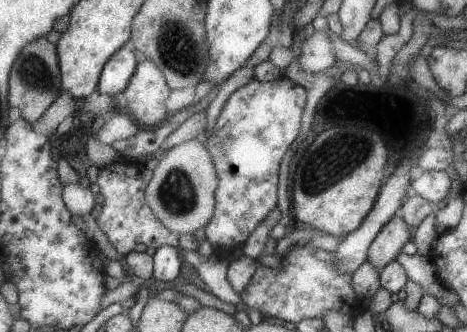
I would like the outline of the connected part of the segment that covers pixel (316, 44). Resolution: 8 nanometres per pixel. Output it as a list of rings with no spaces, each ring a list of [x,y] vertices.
[[[313,31],[313,33],[303,41],[302,51],[296,57],[296,63],[302,71],[316,73],[329,69],[335,63],[332,42],[324,31]]]

